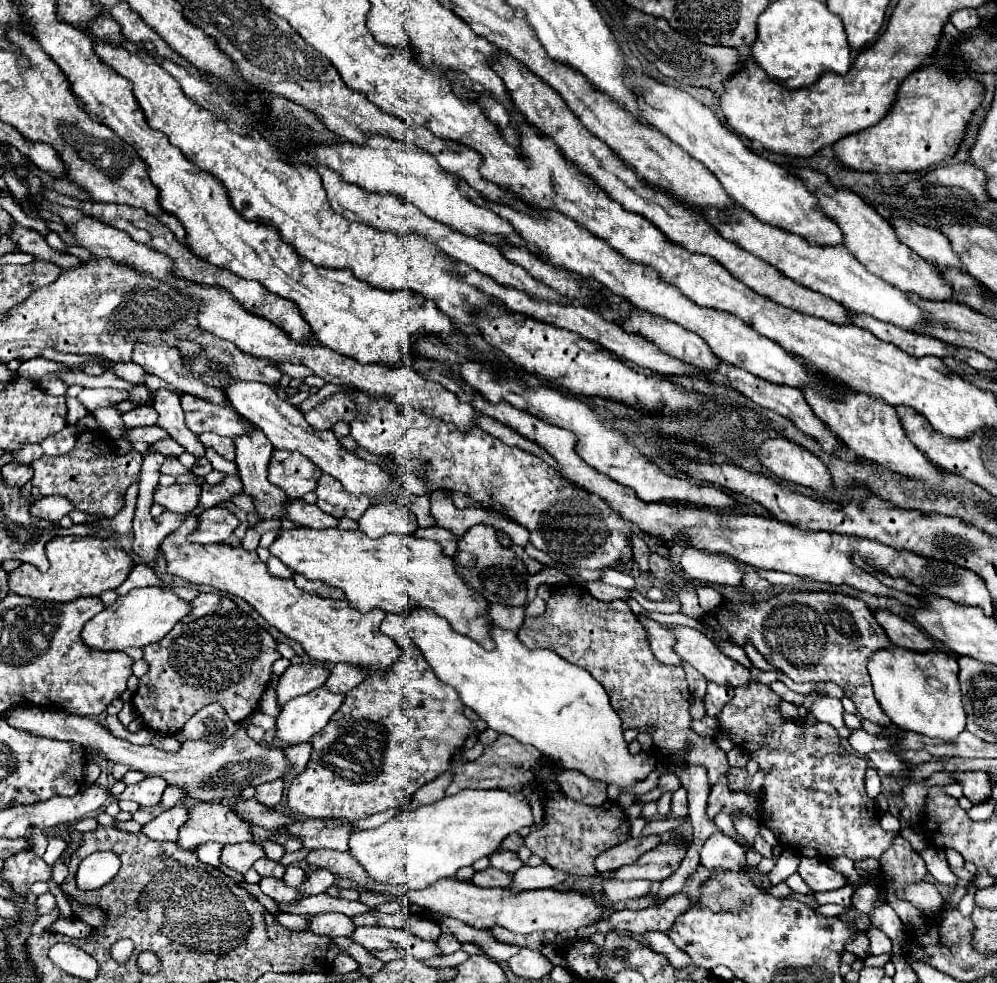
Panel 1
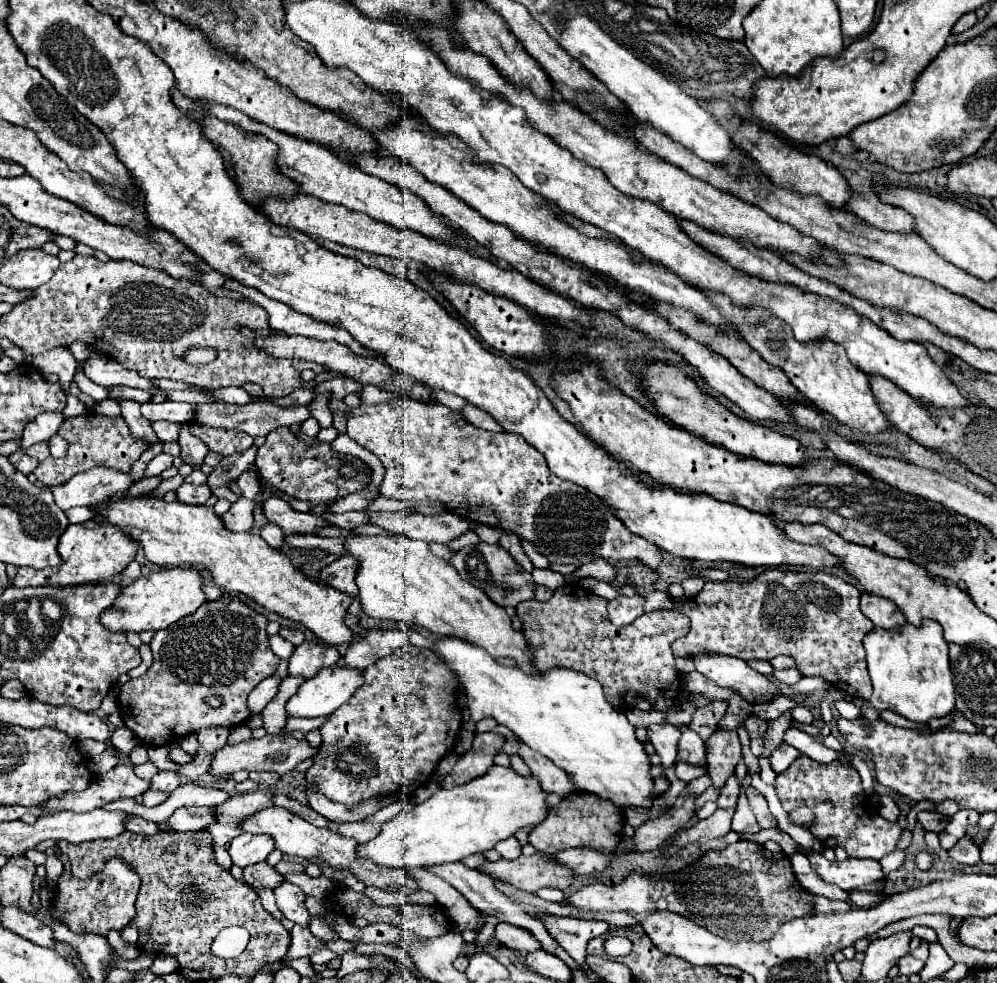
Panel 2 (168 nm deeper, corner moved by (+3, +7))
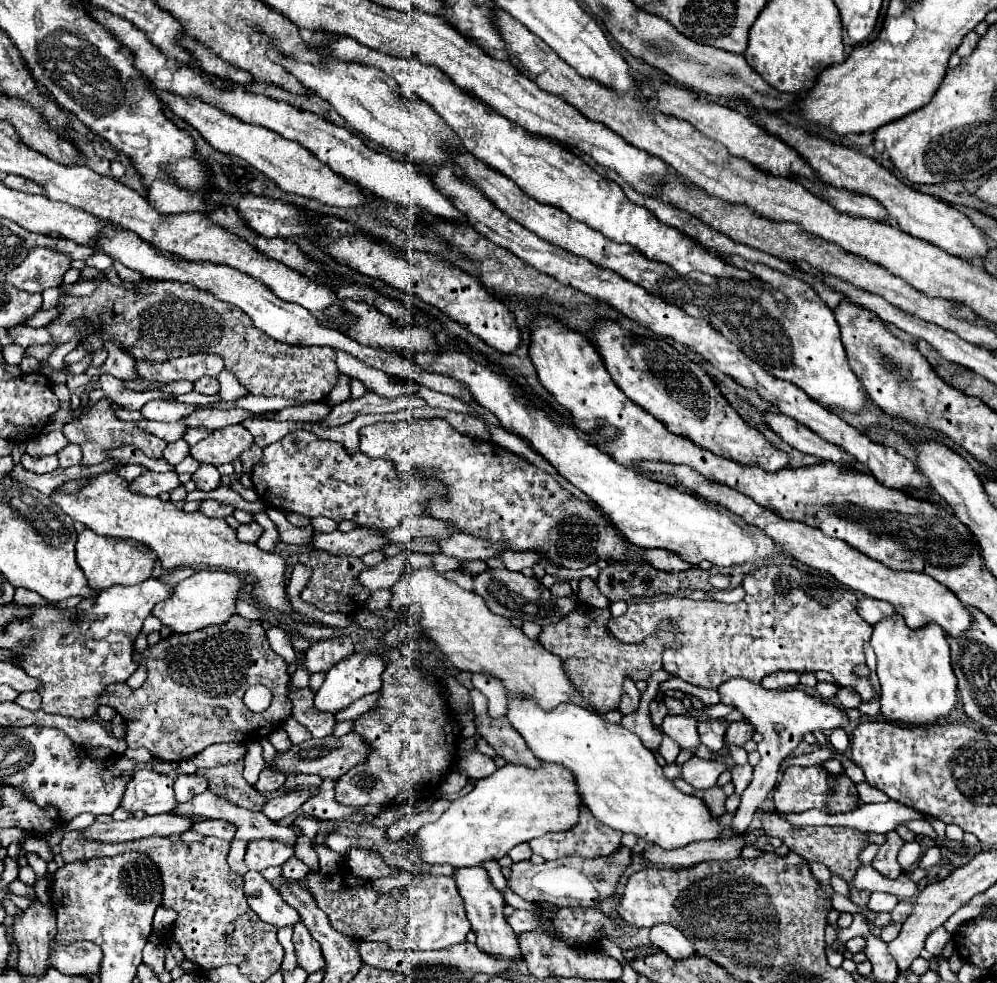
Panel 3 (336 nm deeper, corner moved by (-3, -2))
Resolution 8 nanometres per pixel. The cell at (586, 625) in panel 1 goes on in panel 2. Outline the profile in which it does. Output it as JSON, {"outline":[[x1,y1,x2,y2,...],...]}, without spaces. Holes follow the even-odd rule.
{"outline":[[562,586,546,602,528,600,516,606,524,624,524,636,530,642,534,664,542,672,550,668,570,668,592,676,602,684,604,696,618,710,642,696,656,710,670,708,678,696,678,672,674,668,672,642,686,636,690,620,678,610,658,610,636,618,626,628,616,628,606,616,606,602,580,586]]}

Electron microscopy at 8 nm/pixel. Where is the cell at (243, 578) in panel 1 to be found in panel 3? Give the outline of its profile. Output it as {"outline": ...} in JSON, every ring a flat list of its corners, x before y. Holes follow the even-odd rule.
{"outline":[[114,473,98,475,94,481,72,495,56,491,52,493,52,499,56,499,56,505,60,505,66,515,100,535,144,543,150,551,156,553,164,569,204,565,232,573,246,573,254,579,254,603,286,615,296,615,286,593,286,561,276,553,266,553,252,543,238,541,236,529,232,529,224,519,208,519,200,511,186,513,170,501,164,503,158,497,136,495,128,489,128,481]]}

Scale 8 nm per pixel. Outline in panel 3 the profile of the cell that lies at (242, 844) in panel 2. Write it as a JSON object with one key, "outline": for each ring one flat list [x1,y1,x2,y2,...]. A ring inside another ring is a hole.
{"outline":[[252,841,246,847,244,863,248,869,264,871,274,865,284,865,294,855,294,849,276,841]]}

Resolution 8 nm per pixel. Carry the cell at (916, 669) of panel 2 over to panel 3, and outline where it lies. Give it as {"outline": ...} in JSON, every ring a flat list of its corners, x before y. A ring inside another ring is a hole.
{"outline":[[896,615,896,619,880,621,874,625,870,645,872,645,876,659,878,659,876,675,878,675,880,687,882,687,880,713,884,715,884,719,888,719,892,723,922,727,922,725,932,725,940,717,950,715,950,711,956,705,956,675,954,675,952,663,950,663,948,641,946,641,944,629,940,629,940,625,924,625,924,629,912,631,904,625,904,619,900,615]]}

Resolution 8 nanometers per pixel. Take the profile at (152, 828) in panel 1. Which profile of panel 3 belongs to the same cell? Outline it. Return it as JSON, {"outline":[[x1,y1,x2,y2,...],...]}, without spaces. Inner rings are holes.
{"outline":[[200,819,192,825,192,831,204,835,204,837,218,837,232,841,234,839,234,825,228,825,226,821,210,821,210,819]]}

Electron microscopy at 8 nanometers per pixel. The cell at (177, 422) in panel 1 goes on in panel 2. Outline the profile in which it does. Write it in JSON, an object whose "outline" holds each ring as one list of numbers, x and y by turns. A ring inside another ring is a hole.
{"outline":[[182,424,178,444,180,444,180,448,182,448,182,454,180,454,182,462,186,462,186,464,190,464,190,466,200,466,200,464,204,462,204,458,206,458,206,454,208,454,208,448,206,448,206,444,202,444,196,436,190,434,188,424]]}

